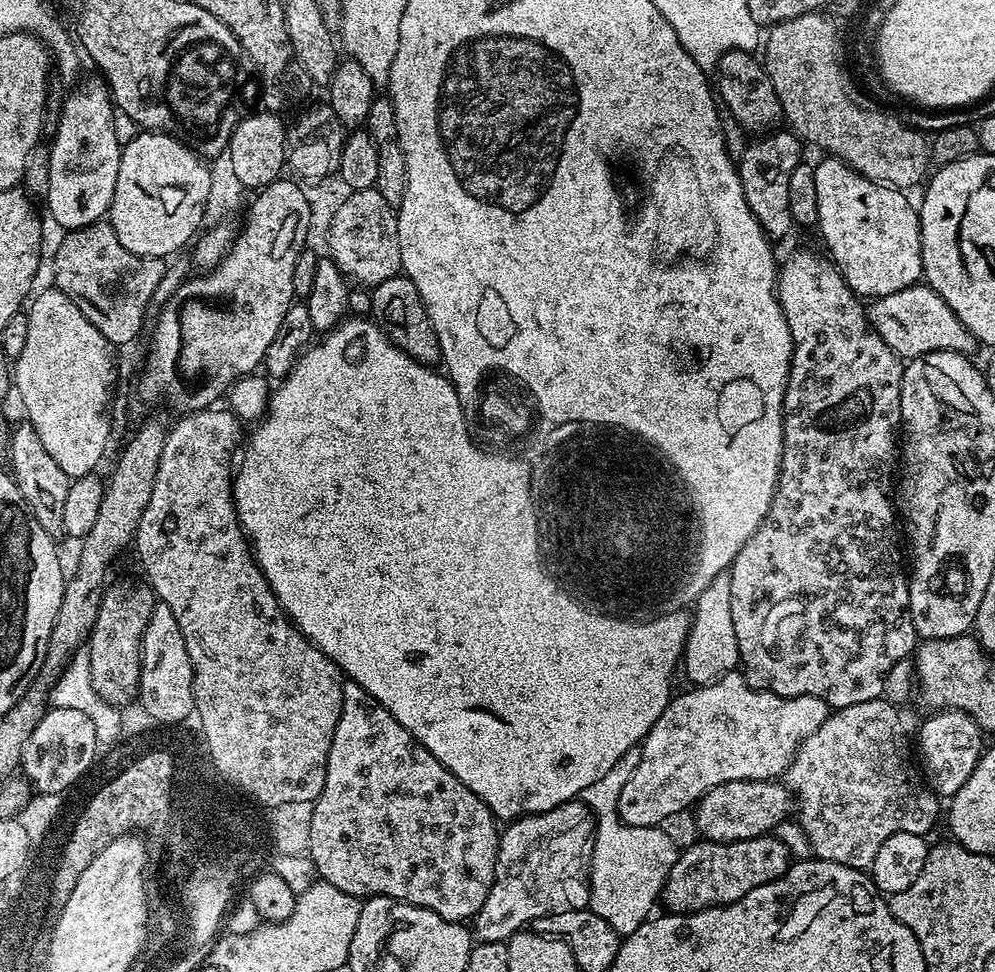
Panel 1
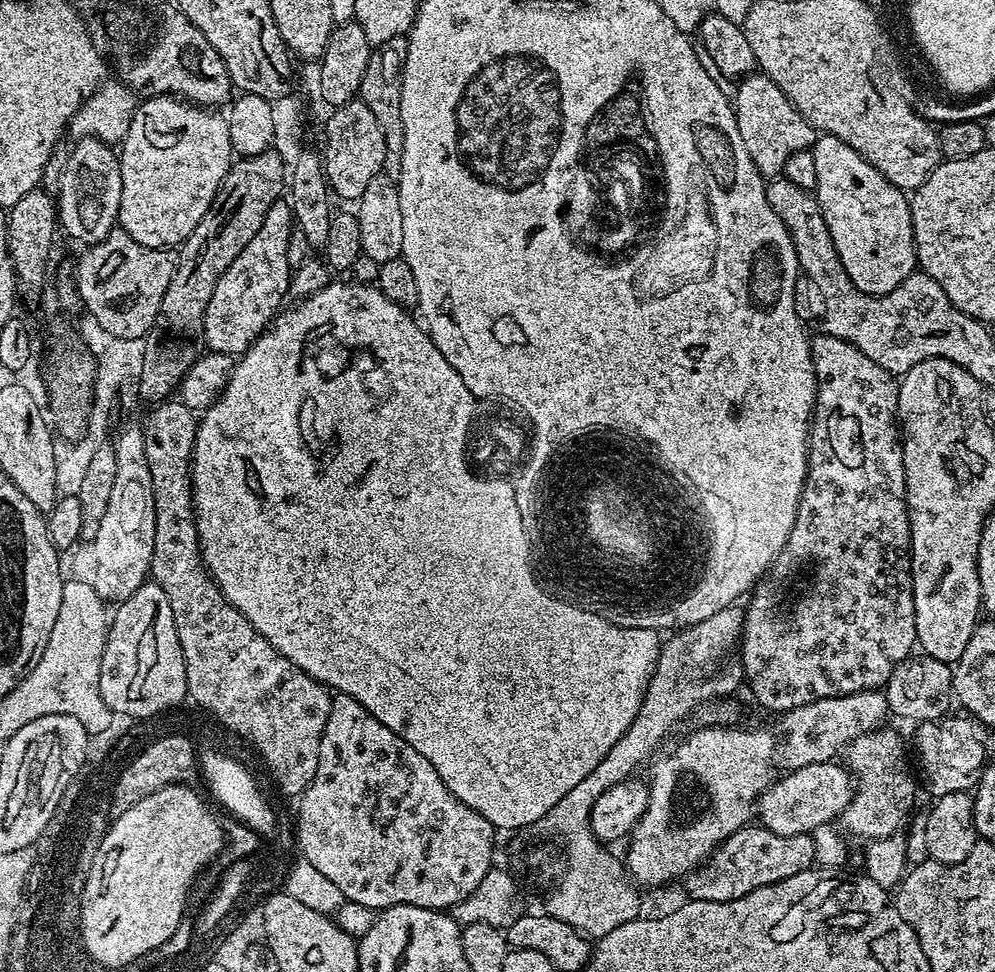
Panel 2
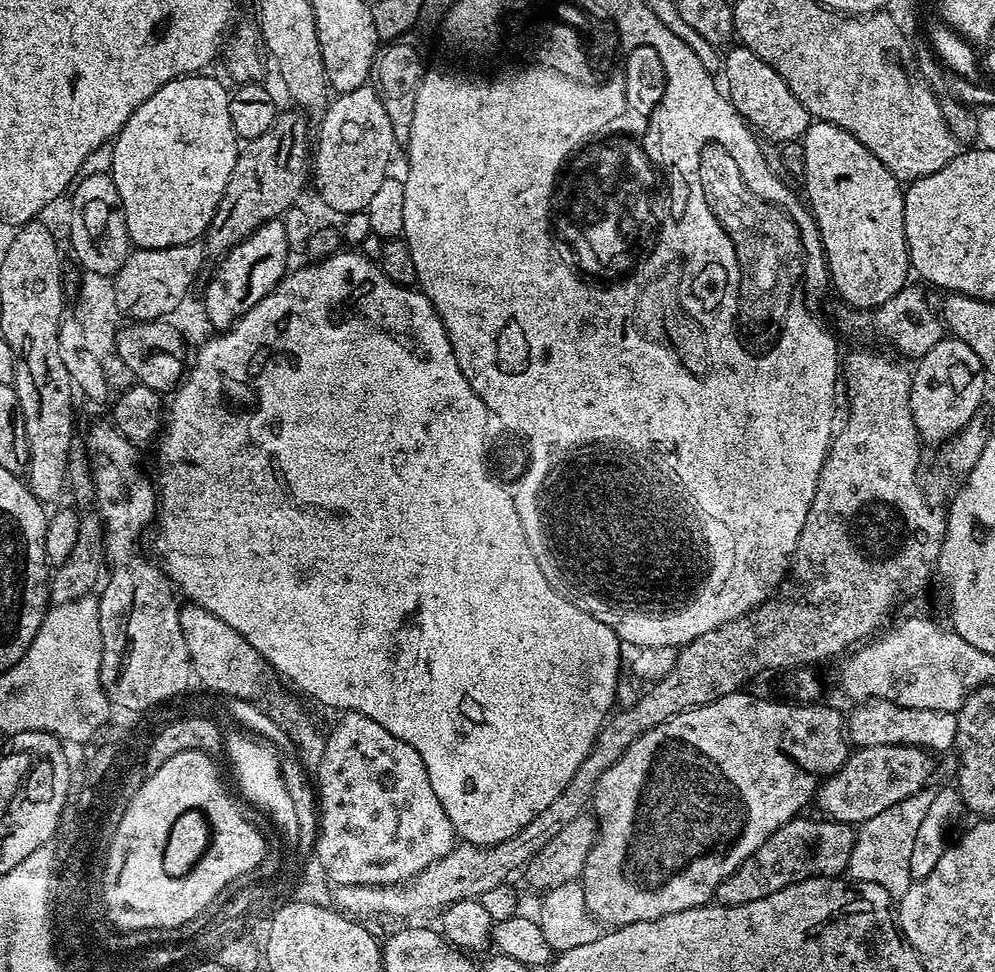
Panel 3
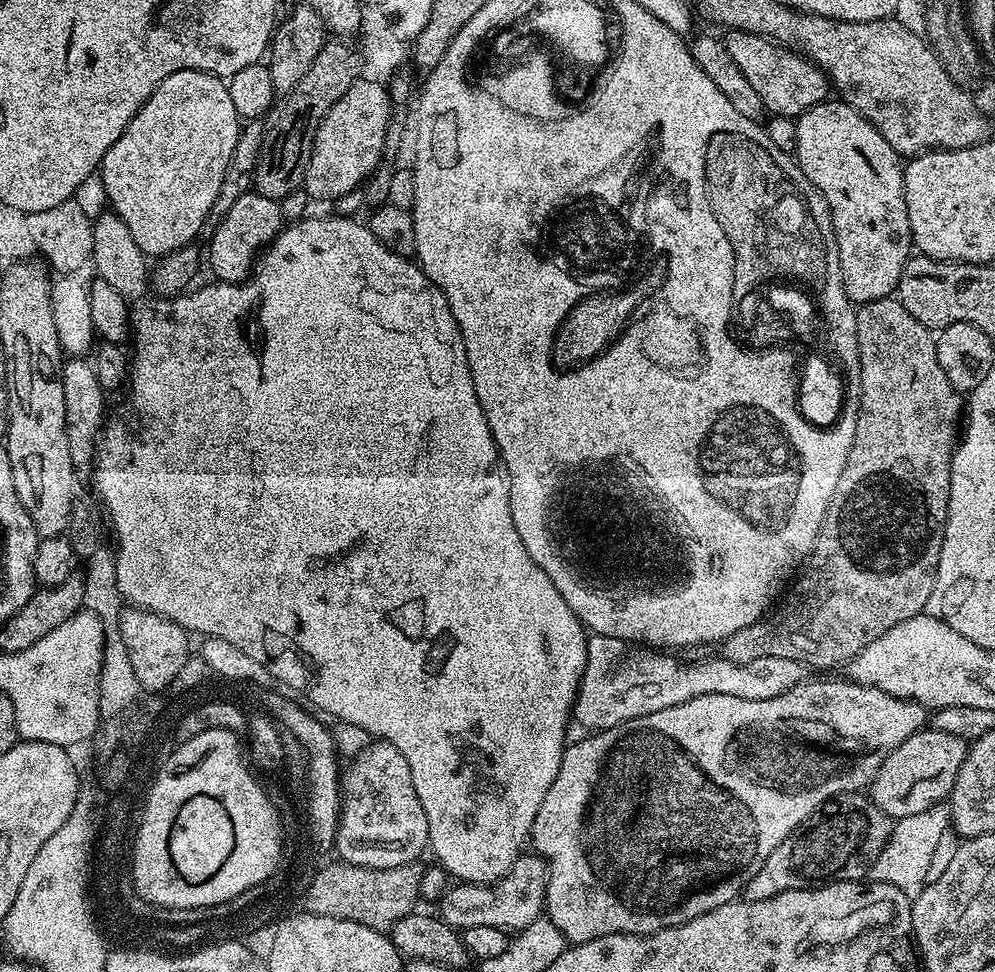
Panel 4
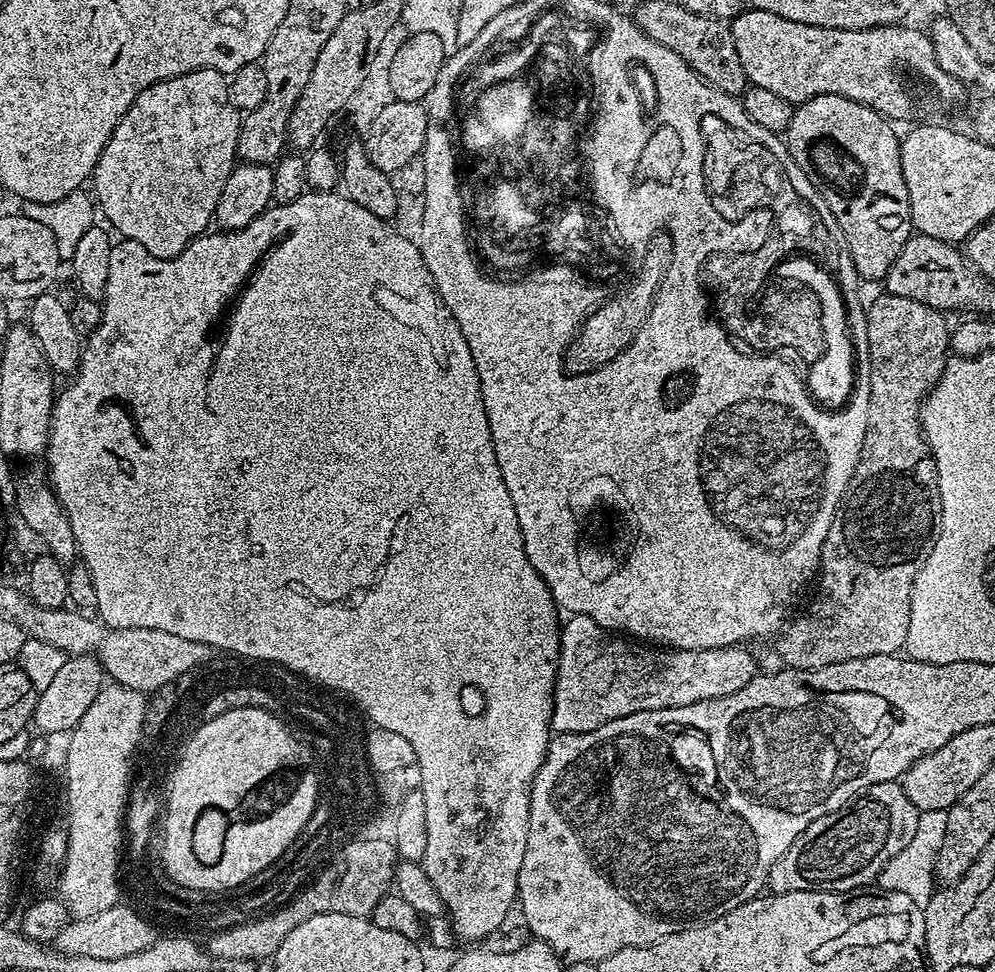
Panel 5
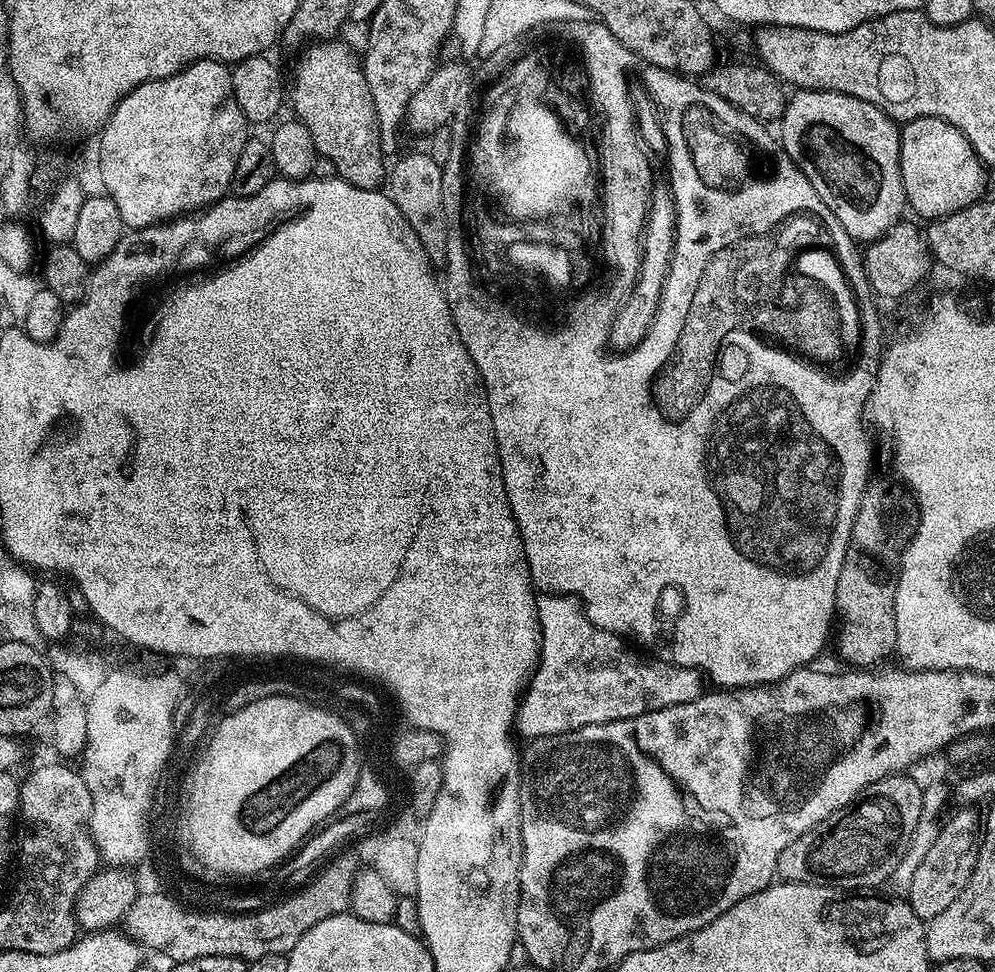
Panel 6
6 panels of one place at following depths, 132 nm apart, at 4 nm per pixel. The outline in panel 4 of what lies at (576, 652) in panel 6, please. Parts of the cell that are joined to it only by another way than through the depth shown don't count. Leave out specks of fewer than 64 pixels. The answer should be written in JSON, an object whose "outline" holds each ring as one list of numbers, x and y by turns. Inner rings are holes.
{"outline":[[589,635,586,666,571,719,588,728,584,730,603,730,678,706,702,694,730,694,730,698,747,700,778,698,778,694,786,694,786,690,803,684,810,676,808,665,794,662,794,658,757,658,755,662,735,664,716,654,687,668,672,656,675,655,643,644,629,644,622,638]]}

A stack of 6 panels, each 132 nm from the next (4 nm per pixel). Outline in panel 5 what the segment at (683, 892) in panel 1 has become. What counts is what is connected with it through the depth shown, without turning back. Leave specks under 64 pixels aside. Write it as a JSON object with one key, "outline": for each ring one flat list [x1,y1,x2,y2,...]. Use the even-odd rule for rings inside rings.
{"outline":[[891,780,870,786,838,810,810,822,798,838,774,862,767,887,775,894,791,892,854,892,879,877,880,871,903,850,914,830,920,811,906,798,903,783]]}

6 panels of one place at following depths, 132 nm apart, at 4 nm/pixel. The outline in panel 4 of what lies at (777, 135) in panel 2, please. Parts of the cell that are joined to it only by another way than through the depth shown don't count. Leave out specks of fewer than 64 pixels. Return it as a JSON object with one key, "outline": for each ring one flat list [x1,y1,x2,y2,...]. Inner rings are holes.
{"outline":[[735,30,723,37,723,43,730,57,738,64,747,81,758,90,765,110,772,116,791,116,799,118,803,112,810,110,830,96,830,81,822,69,812,63,807,56,793,52,791,48,776,43,767,36,759,36,753,32,737,32]]}

